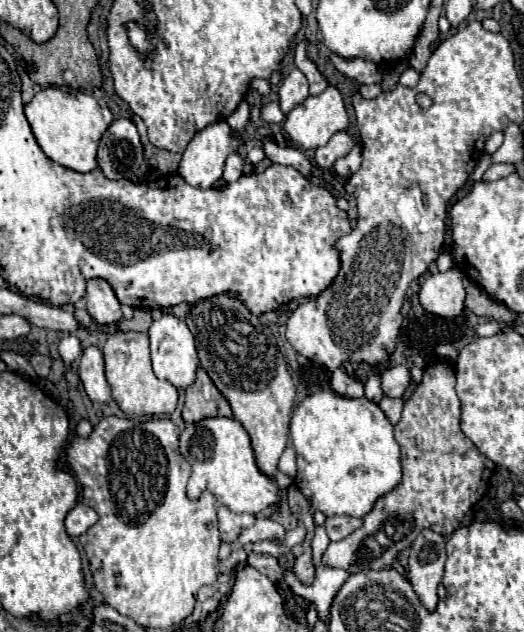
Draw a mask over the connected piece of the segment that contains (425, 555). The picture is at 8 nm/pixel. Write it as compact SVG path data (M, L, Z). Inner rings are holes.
M424 529L410 547L408 579L418 593L426 609L434 609L438 603L436 587L444 575L446 563L446 537Z

